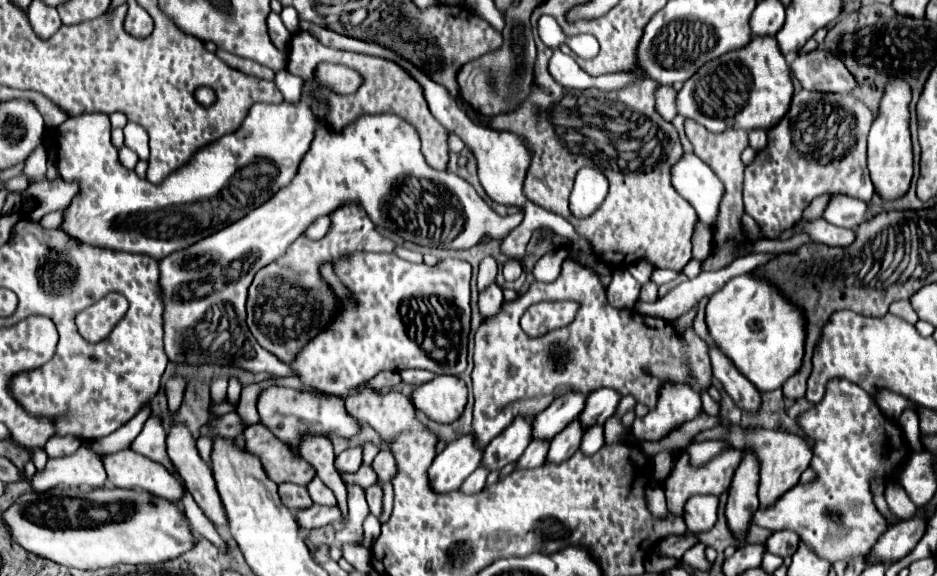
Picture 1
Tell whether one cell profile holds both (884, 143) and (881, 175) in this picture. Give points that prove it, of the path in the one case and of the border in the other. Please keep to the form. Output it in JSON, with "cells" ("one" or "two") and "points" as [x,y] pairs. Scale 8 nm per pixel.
{"cells":"one","points":[[881,169]]}

